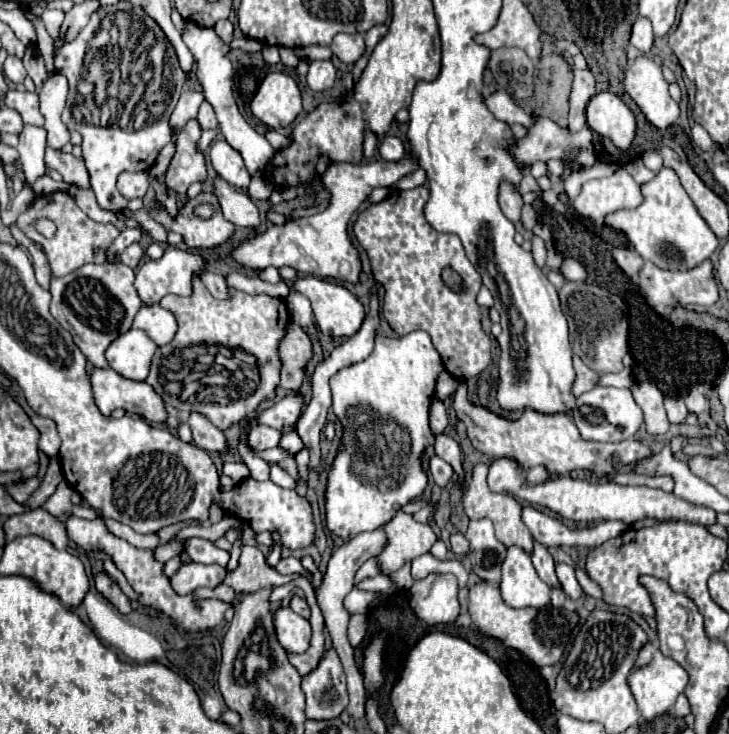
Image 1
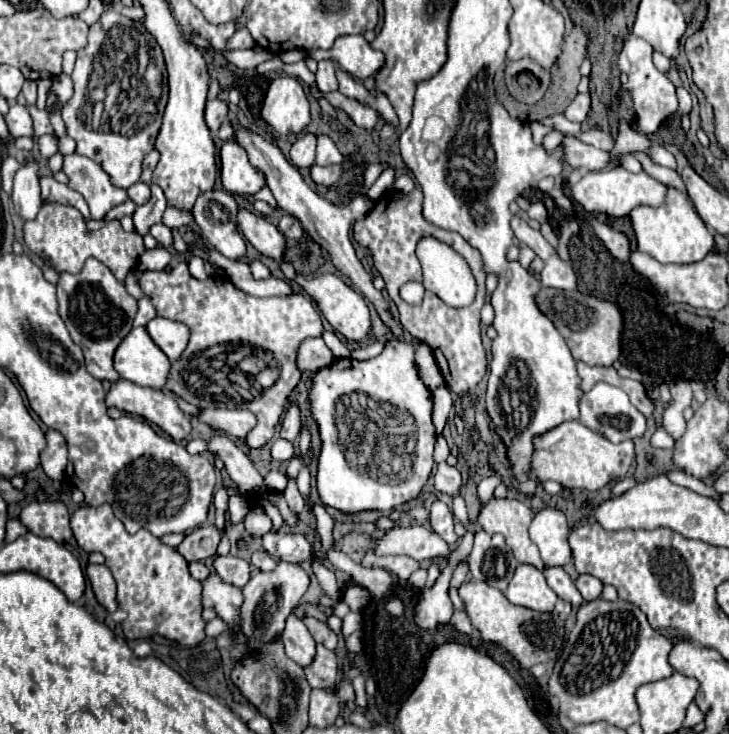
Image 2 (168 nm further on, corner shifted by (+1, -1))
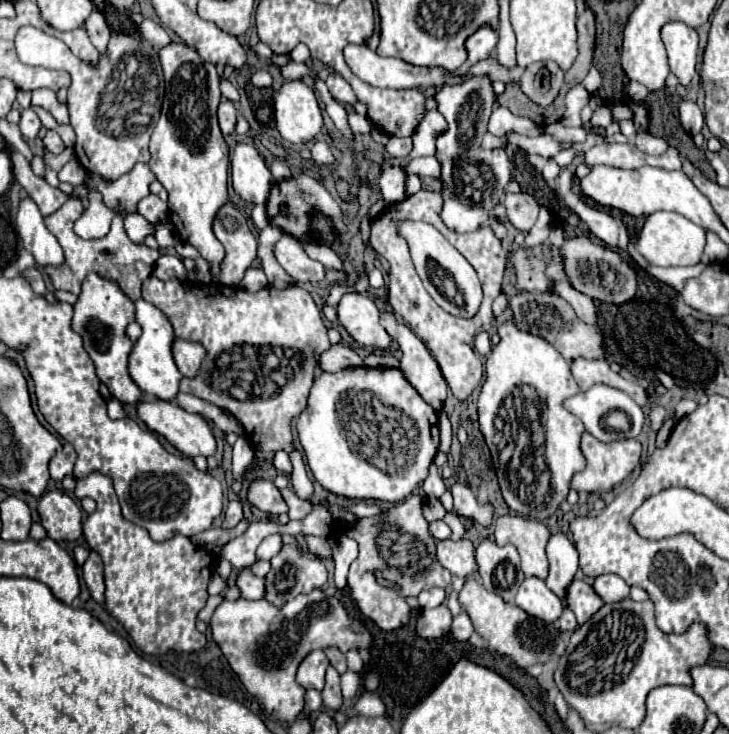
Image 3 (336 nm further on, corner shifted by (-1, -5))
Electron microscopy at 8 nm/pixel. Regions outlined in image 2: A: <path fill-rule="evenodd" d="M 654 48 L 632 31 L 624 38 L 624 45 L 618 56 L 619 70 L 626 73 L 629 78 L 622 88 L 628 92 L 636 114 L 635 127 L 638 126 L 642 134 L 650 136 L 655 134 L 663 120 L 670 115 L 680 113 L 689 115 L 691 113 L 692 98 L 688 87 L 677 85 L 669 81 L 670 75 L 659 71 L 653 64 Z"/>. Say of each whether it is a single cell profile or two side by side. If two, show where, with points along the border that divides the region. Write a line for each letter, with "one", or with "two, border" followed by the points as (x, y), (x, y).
A: two, border (677, 85), (675, 94), (678, 112)

